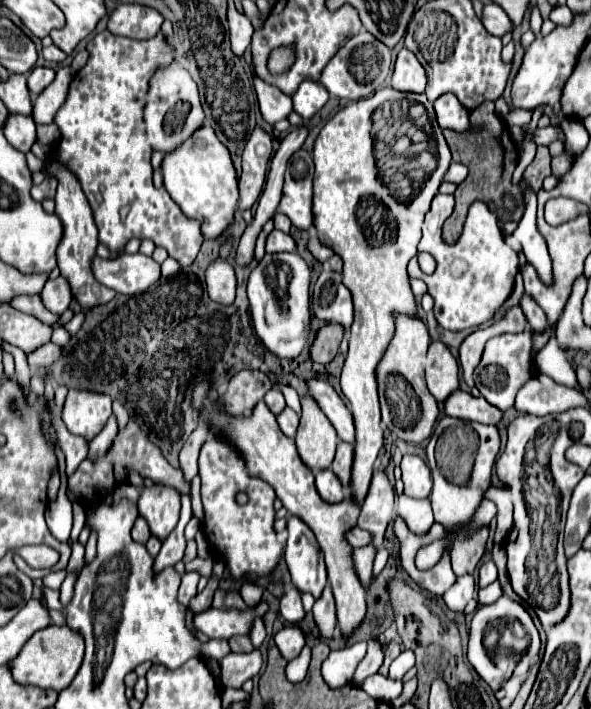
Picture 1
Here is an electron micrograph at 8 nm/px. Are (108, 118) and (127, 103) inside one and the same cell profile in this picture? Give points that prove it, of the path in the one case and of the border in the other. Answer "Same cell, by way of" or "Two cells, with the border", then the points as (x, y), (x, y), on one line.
Same cell, by way of (107, 104)

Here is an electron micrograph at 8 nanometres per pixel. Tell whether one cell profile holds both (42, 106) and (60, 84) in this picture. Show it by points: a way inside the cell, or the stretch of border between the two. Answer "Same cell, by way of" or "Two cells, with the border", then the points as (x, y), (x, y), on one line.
Same cell, by way of (52, 96)

